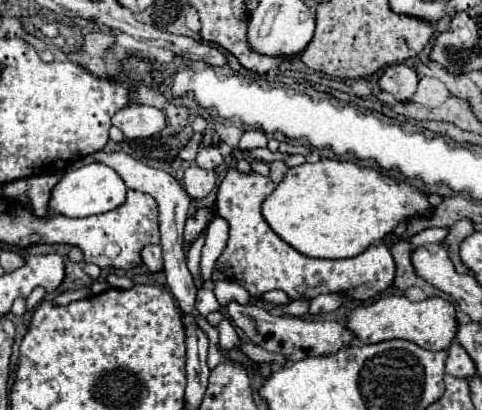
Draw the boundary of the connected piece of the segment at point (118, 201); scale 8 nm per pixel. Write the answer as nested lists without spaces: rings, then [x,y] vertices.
[[[93,162],[81,168],[67,168],[63,172],[63,176],[59,178],[59,182],[55,184],[51,192],[49,210],[69,216],[69,218],[85,218],[85,216],[103,214],[121,206],[125,202],[125,194],[127,194],[127,186],[119,178],[119,174],[105,164]]]

